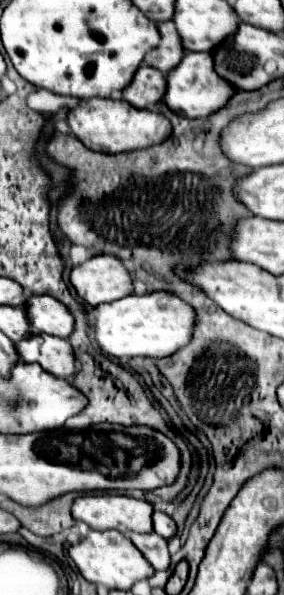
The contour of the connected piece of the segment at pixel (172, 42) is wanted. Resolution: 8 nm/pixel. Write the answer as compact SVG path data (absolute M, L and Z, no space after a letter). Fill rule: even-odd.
M170 20L158 22L158 32L160 44L146 54L144 62L152 68L158 68L160 72L168 72L168 68L174 68L180 62L180 56L184 56L184 48L180 48L176 26Z

